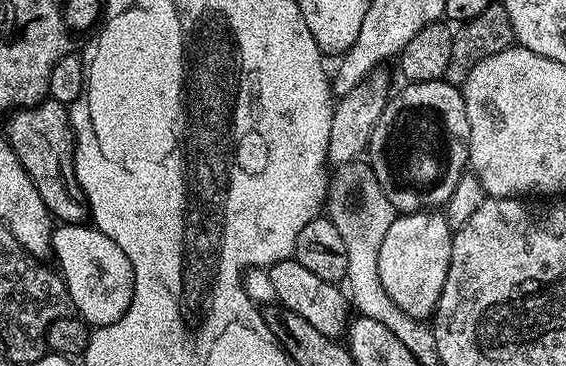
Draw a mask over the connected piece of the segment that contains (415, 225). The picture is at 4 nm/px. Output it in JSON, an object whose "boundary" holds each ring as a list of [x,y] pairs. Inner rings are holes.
{"boundary":[[[439,210],[422,212],[405,212],[396,215],[395,221],[385,230],[385,239],[381,241],[381,254],[377,254],[377,270],[381,274],[381,286],[385,286],[385,294],[409,314],[409,318],[423,322],[435,314],[435,304],[441,298],[441,290],[445,286],[445,278],[449,270],[451,257],[451,238],[453,229],[447,223],[447,217]]]}

